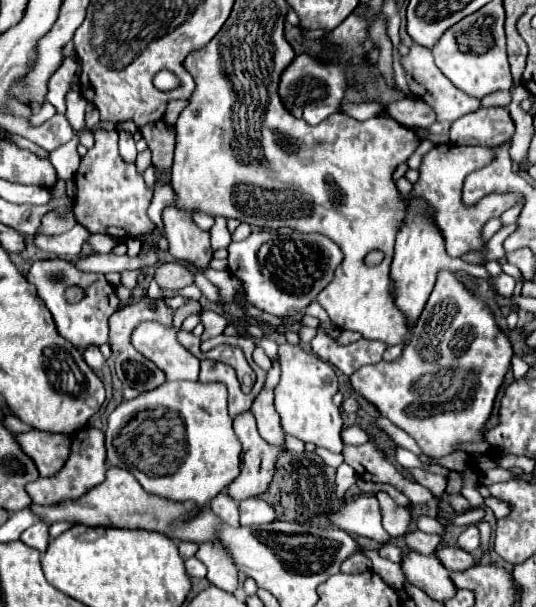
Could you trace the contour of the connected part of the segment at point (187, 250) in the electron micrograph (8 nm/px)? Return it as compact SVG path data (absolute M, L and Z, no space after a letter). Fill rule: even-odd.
M175 206L163 212L165 238L169 240L169 254L181 262L193 264L199 270L207 270L213 260L213 250L209 246L209 232L197 228L193 218Z

